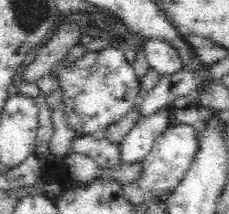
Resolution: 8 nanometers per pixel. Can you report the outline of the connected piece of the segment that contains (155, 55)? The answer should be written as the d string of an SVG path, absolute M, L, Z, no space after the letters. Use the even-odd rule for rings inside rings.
M148 37L142 43L149 67L161 75L176 73L183 67L179 49L159 37Z

